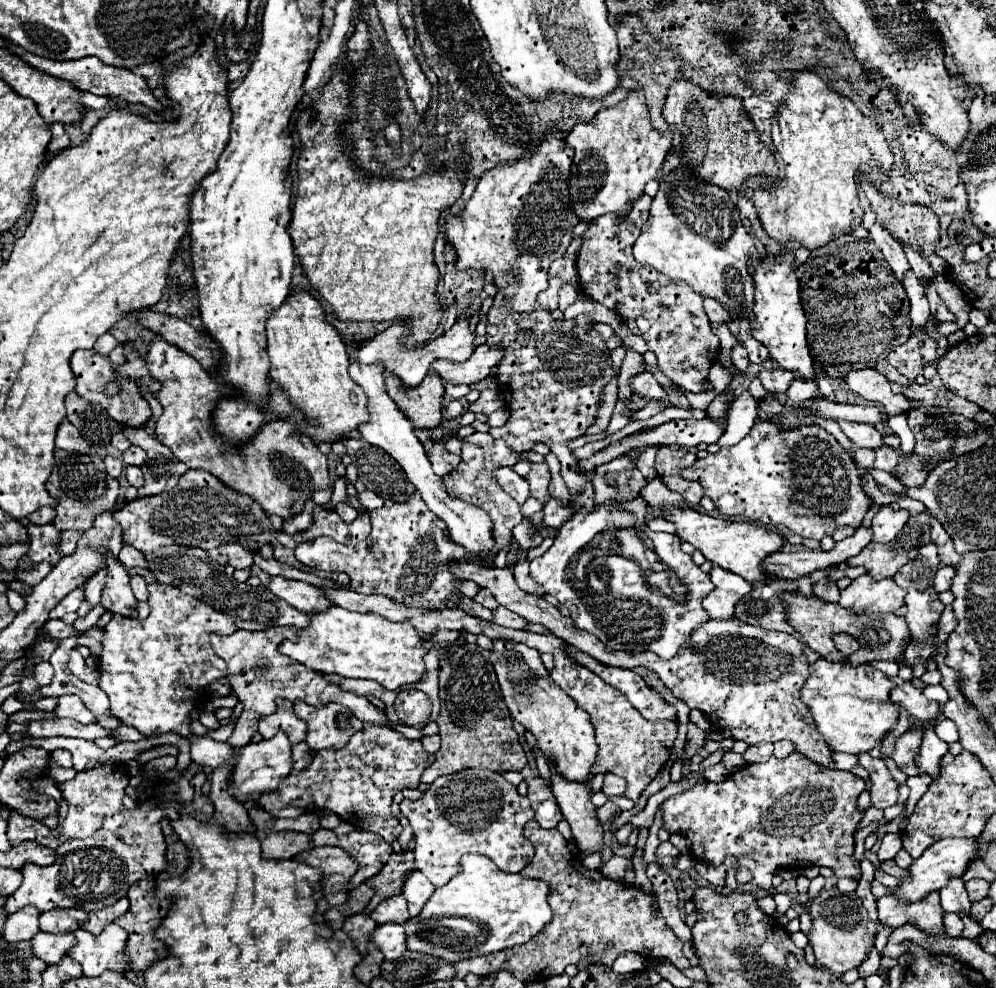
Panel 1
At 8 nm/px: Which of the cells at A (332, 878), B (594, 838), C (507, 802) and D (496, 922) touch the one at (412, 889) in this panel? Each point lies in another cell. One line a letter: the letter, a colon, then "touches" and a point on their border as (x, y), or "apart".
A: apart
B: apart
C: touches (426, 877)
D: touches (424, 905)

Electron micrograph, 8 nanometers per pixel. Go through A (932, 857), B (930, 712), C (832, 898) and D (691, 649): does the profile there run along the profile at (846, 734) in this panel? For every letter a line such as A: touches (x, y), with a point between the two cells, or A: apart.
A: apart
B: touches (892, 699)
C: apart
D: touches (810, 711)

